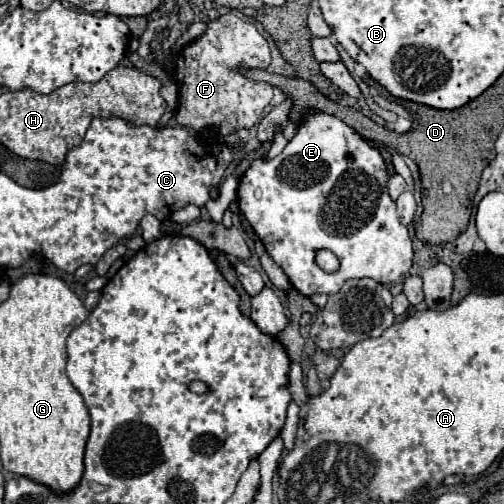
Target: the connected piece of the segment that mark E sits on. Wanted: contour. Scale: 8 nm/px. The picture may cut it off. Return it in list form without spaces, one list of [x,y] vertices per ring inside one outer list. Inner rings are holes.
[[[308,108],[306,114],[304,114],[304,120],[300,122],[294,138],[286,144],[286,148],[282,150],[282,154],[278,154],[276,158],[272,160],[254,160],[250,164],[250,168],[244,172],[242,180],[240,180],[240,186],[238,186],[238,202],[240,202],[240,210],[242,214],[246,216],[246,220],[250,222],[250,226],[254,228],[256,236],[260,238],[260,242],[264,244],[266,252],[272,256],[272,260],[276,264],[282,266],[282,270],[286,272],[286,276],[290,278],[292,286],[304,294],[304,296],[312,296],[312,294],[336,294],[342,284],[350,278],[374,278],[376,282],[380,284],[392,284],[396,280],[400,280],[402,276],[406,276],[412,268],[412,258],[414,258],[414,252],[412,252],[412,240],[410,240],[410,234],[408,234],[408,228],[400,224],[400,218],[398,218],[398,212],[396,212],[396,204],[394,200],[388,196],[388,172],[386,172],[386,162],[382,158],[382,154],[370,146],[356,130],[352,130],[348,124],[344,124],[340,118],[332,116],[332,114],[326,114],[326,112],[320,112],[316,108]],[[322,248],[328,248],[332,250],[338,258],[340,258],[340,270],[334,272],[334,274],[326,274],[324,270],[320,270],[314,262],[314,254],[316,250],[322,250]]]

